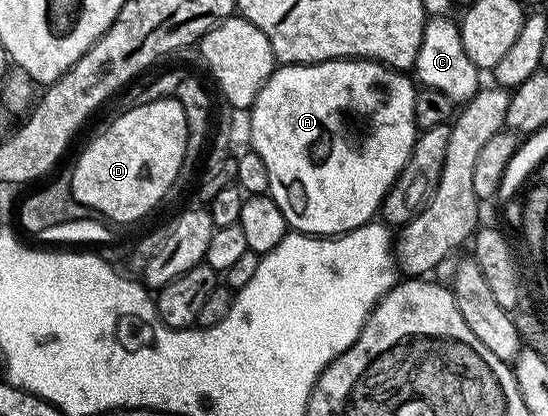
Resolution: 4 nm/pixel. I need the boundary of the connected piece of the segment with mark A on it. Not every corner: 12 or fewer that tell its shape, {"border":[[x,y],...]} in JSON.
{"border":[[282,64],[250,145],[291,231],[375,221],[418,143],[415,79]]}

